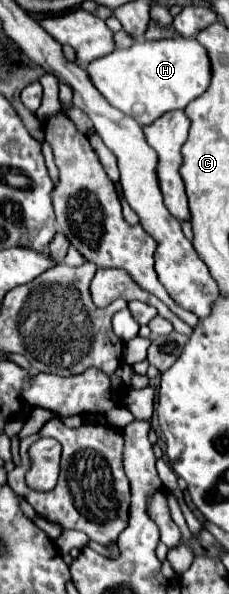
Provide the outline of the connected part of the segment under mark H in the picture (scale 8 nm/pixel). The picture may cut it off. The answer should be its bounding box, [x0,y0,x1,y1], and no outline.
[87,38,211,126]

